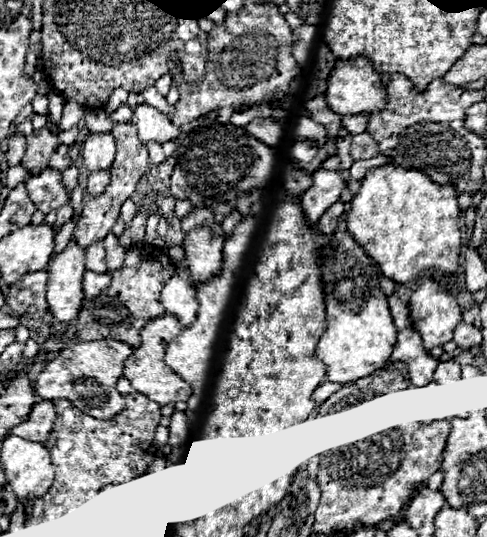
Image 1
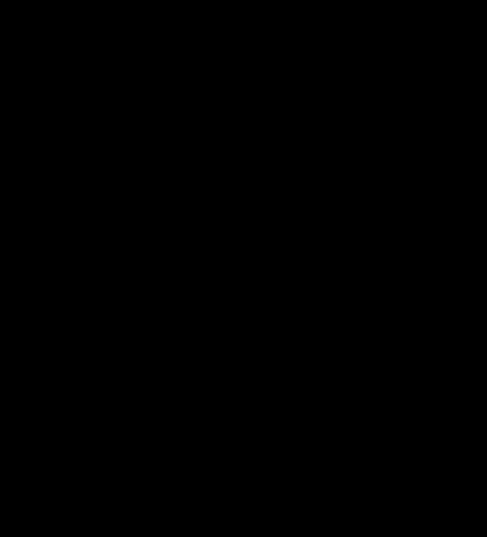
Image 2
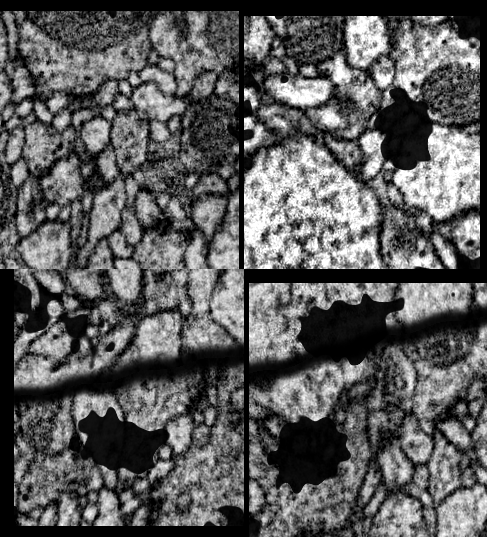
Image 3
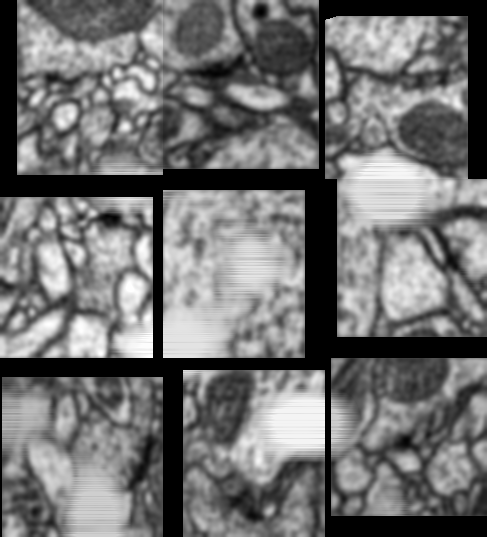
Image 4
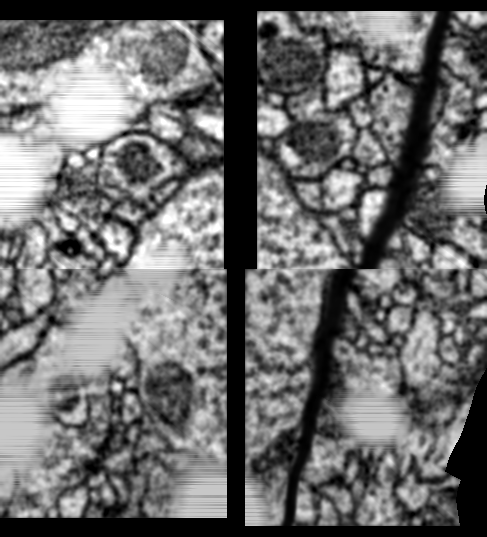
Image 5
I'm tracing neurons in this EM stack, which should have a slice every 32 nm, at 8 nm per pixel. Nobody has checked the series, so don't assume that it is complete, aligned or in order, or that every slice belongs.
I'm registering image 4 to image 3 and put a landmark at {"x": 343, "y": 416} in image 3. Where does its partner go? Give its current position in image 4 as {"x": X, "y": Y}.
{"x": 288, "y": 481}

